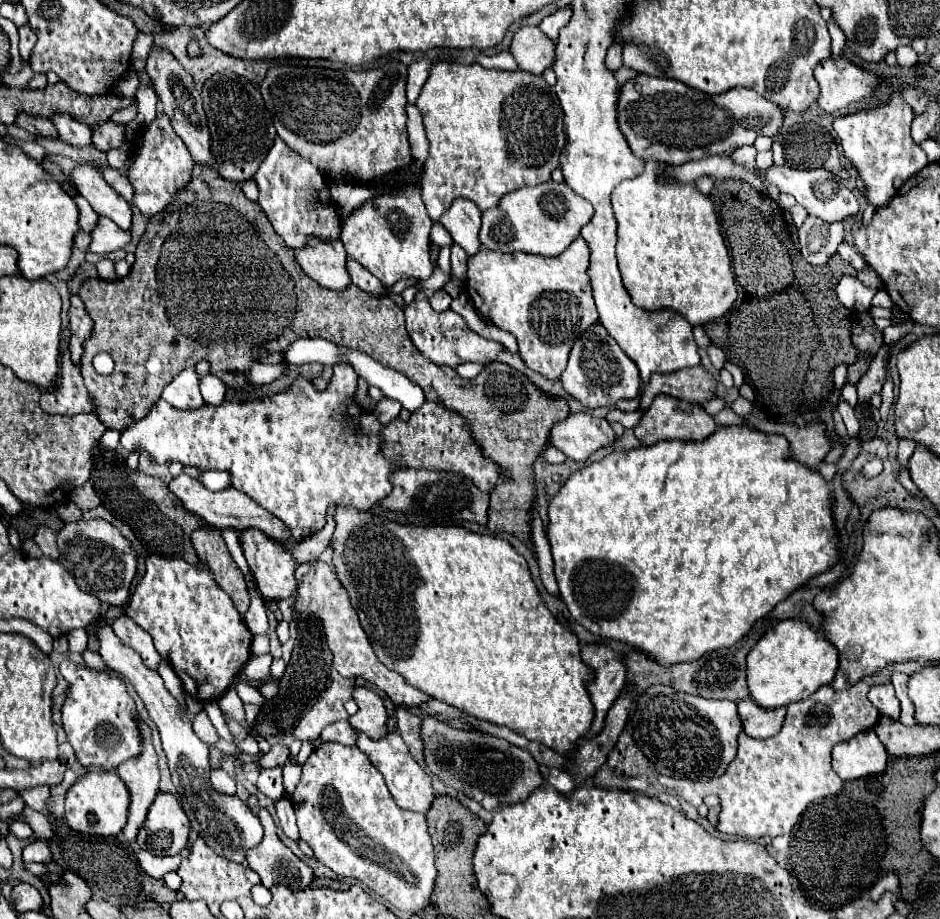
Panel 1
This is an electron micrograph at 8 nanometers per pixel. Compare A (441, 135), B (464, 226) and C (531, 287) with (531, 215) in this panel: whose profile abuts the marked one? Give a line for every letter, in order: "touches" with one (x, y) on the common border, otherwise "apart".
A: touches (514, 191)
B: touches (479, 230)
C: touches (527, 252)

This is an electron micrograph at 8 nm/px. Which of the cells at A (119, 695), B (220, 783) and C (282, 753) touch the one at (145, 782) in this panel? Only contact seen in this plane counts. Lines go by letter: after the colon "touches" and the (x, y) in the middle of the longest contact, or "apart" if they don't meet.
A: touches (140, 743)
B: apart
C: apart

